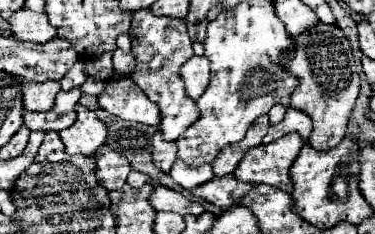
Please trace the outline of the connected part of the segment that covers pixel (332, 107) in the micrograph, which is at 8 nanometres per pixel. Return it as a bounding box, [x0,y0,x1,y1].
[283,23,359,151]

